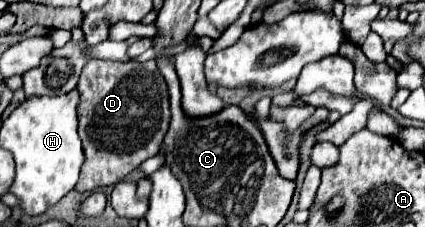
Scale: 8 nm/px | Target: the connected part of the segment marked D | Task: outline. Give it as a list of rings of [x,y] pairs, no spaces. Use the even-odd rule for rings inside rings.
[[[91,60],[81,70],[81,78],[77,84],[79,90],[79,138],[83,142],[85,162],[79,174],[79,182],[75,186],[77,192],[91,192],[101,186],[111,186],[121,182],[127,174],[139,168],[141,162],[155,156],[161,148],[163,134],[167,132],[171,110],[169,110],[169,94],[165,78],[161,76],[155,60],[149,62],[131,62],[119,64],[111,60]]]

